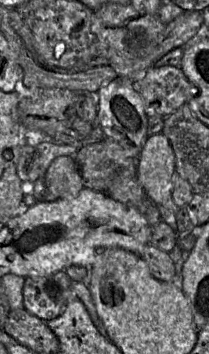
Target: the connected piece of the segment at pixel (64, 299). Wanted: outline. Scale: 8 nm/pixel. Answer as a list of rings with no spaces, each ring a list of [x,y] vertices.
[[[64,271],[44,277],[25,278],[23,309],[43,321],[57,318],[71,300],[71,283]]]

